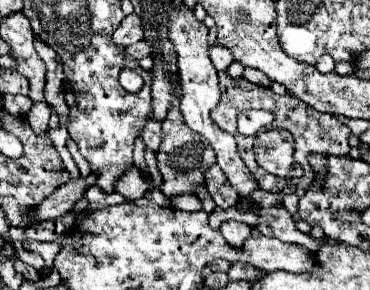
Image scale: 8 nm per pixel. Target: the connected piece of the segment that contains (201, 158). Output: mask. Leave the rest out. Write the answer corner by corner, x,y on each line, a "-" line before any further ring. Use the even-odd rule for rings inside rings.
178,107
168,109
166,121
162,123
162,133
166,133
166,135
164,135
162,145
160,145
158,153
156,153
158,169
160,169
162,177
164,177
162,193
166,197
182,195
182,193
194,193
198,185
204,185
204,171
206,171
206,167
216,163
212,147
208,147
206,139
200,139
200,135
196,135
190,127
186,127

